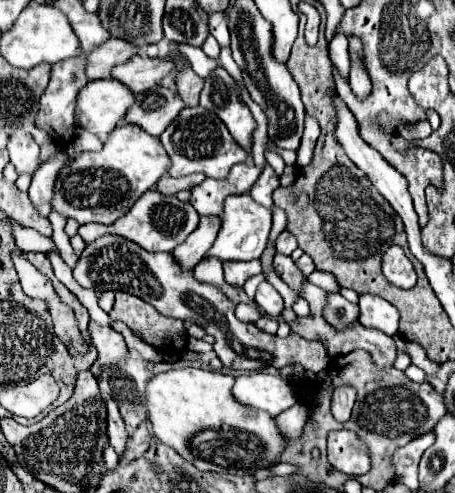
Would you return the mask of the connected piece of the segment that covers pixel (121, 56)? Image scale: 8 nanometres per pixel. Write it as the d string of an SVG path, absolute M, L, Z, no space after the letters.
M109 38L105 44L95 48L95 52L87 54L87 76L89 80L109 78L113 66L119 66L137 54L141 54L139 46L121 38Z

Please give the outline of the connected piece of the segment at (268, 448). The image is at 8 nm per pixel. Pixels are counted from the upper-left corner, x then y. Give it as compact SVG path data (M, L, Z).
M179 368L153 376L147 384L147 410L155 436L163 440L163 444L175 448L185 460L191 460L199 470L251 476L261 468L275 466L287 448L287 438L279 432L275 418L271 418L267 412L259 412L237 402L231 394L233 384L235 378L229 374L199 368Z

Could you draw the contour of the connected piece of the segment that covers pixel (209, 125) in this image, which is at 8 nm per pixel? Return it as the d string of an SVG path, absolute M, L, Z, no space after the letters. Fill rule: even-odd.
M201 106L185 108L161 134L161 142L167 148L167 154L171 156L171 168L169 168L171 176L187 176L193 172L203 172L209 178L225 178L235 164L241 164L249 158L249 152L245 152L235 142L235 138L229 134L221 118L215 116L213 112L207 112Z

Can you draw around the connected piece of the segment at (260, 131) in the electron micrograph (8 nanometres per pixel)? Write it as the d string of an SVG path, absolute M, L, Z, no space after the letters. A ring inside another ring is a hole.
M241 92L241 98L249 104L249 110L253 112L253 118L255 118L255 122L257 122L257 132L253 134L251 156L253 156L253 162L263 168L263 164L265 164L265 156L263 156L263 154L265 154L267 144L269 144L269 136L267 136L267 118L265 118L265 114L261 112L261 108L249 98L247 92Z

